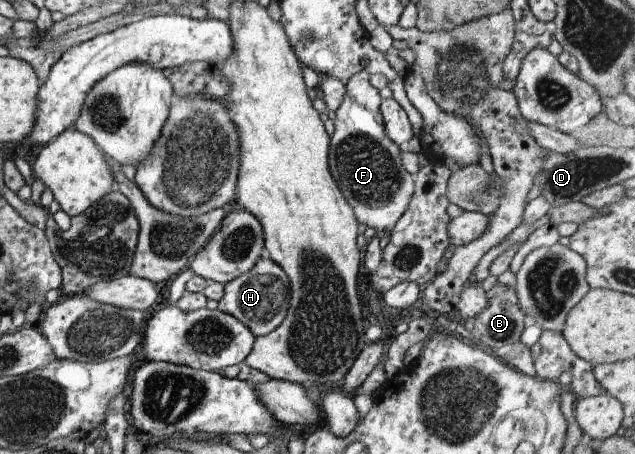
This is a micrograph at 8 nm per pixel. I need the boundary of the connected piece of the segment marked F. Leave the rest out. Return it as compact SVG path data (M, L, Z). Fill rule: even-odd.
M365 71L355 73L345 84L346 95L337 107L334 122L334 133L330 138L329 145L329 168L336 185L340 188L346 201L354 210L358 223L373 227L376 235L389 237L398 223L398 220L408 209L412 196L415 192L415 174L408 174L401 163L402 148L388 137L384 127L384 120L380 113L379 91L372 87L370 74Z

